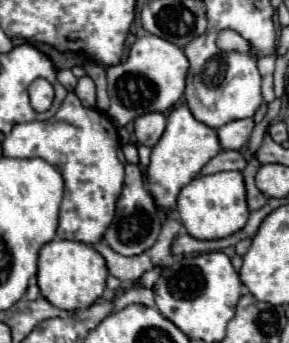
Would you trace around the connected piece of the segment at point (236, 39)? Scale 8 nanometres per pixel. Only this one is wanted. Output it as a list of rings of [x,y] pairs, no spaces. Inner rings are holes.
[[[222,30],[218,34],[218,48],[224,52],[244,52],[244,54],[252,54],[252,46],[248,40],[244,40],[238,32],[234,30]]]

